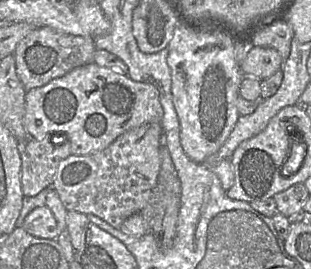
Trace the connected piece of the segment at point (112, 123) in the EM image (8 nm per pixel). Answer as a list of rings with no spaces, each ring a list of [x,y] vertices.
[[[94,62],[77,67],[67,73],[66,75],[51,80],[49,83],[42,87],[34,88],[26,92],[25,98],[25,115],[24,115],[24,124],[26,131],[30,139],[43,139],[47,134],[54,133],[63,133],[67,136],[70,143],[71,153],[73,155],[84,156],[96,152],[100,152],[110,146],[119,136],[124,132],[139,127],[147,123],[161,123],[163,118],[163,109],[159,100],[159,91],[158,89],[149,83],[137,82],[132,80],[125,72],[120,72],[113,70],[108,67],[102,67]]]

